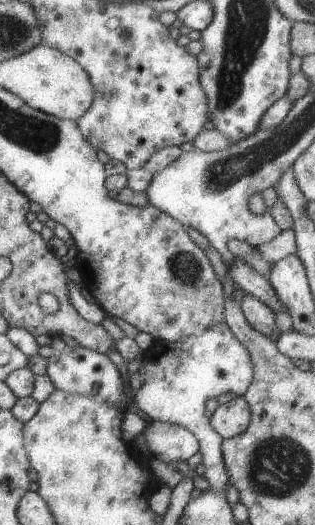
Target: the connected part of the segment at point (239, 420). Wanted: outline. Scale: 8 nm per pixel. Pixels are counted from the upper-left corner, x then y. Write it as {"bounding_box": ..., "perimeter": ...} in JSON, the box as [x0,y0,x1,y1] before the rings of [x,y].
{"bounding_box":[209,397,250,440],"perimeter":[[[242,397],[217,406],[209,418],[210,428],[223,440],[242,434],[248,426],[250,413]]]}

